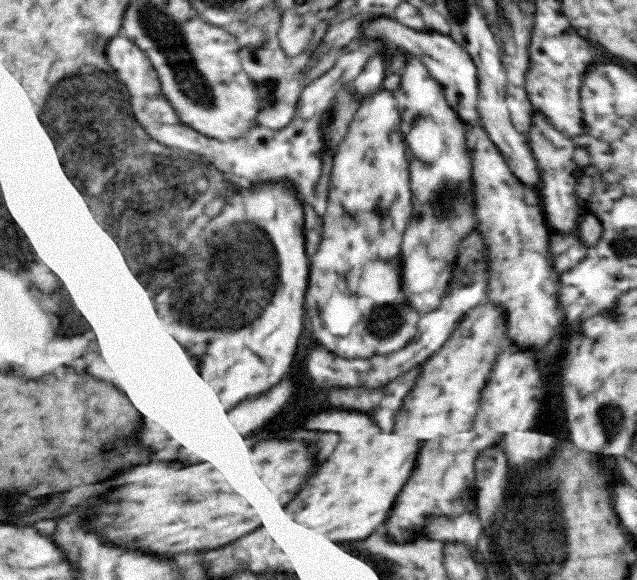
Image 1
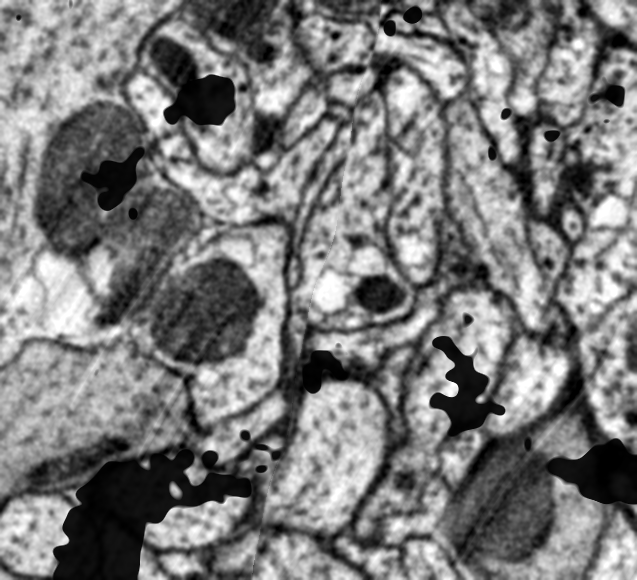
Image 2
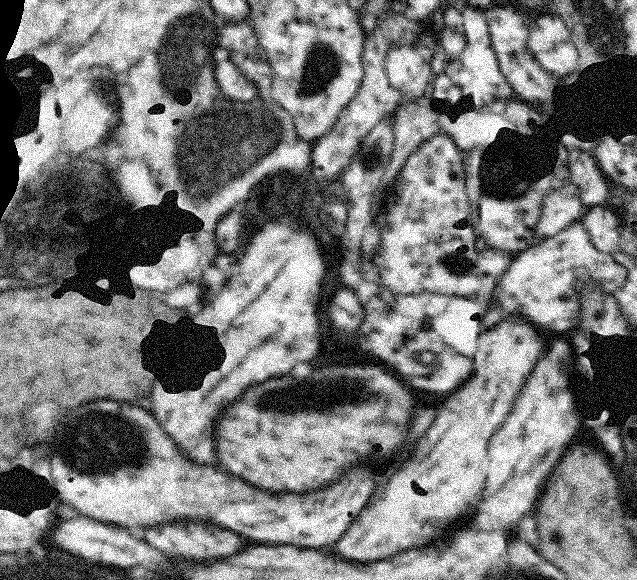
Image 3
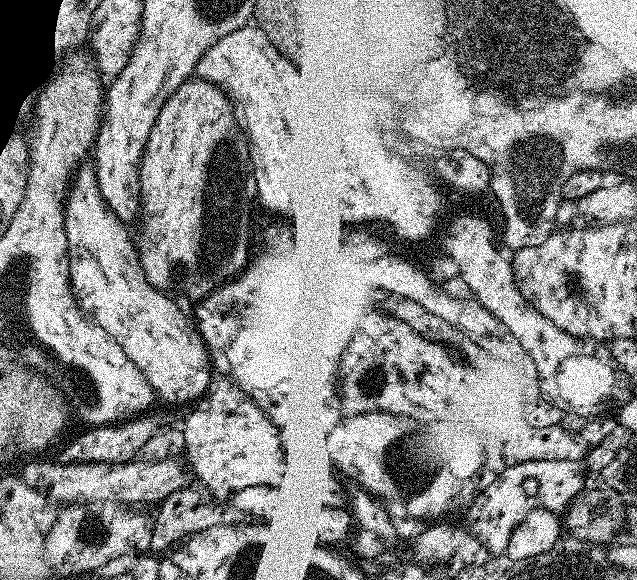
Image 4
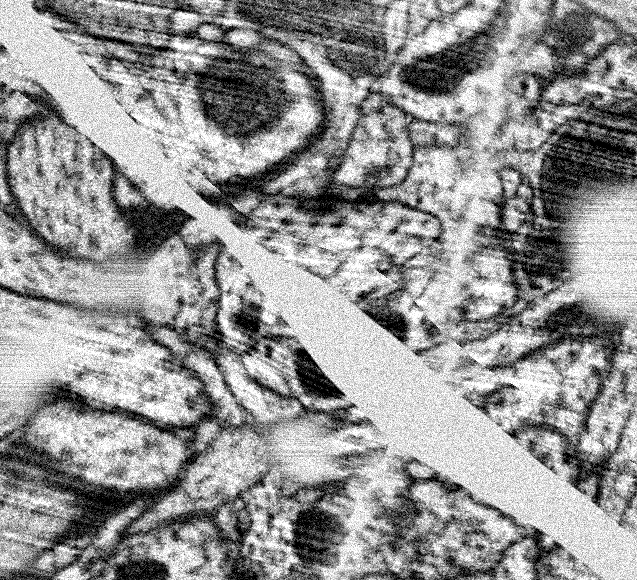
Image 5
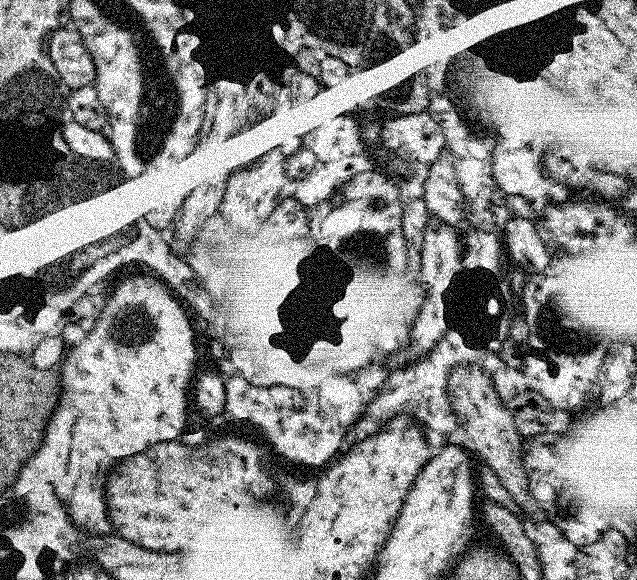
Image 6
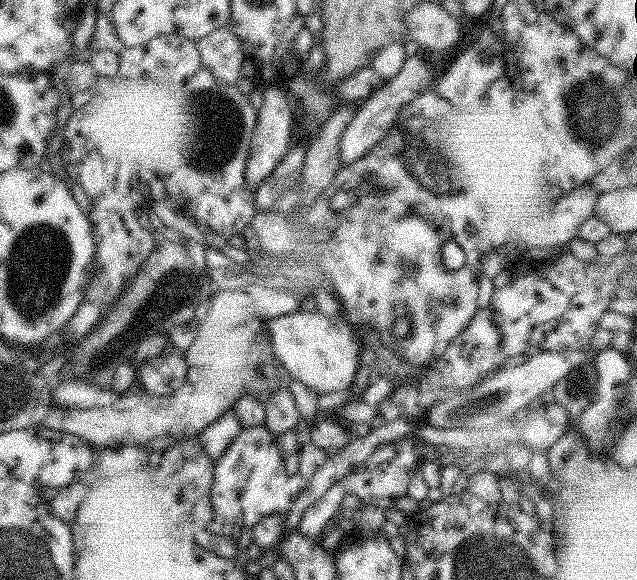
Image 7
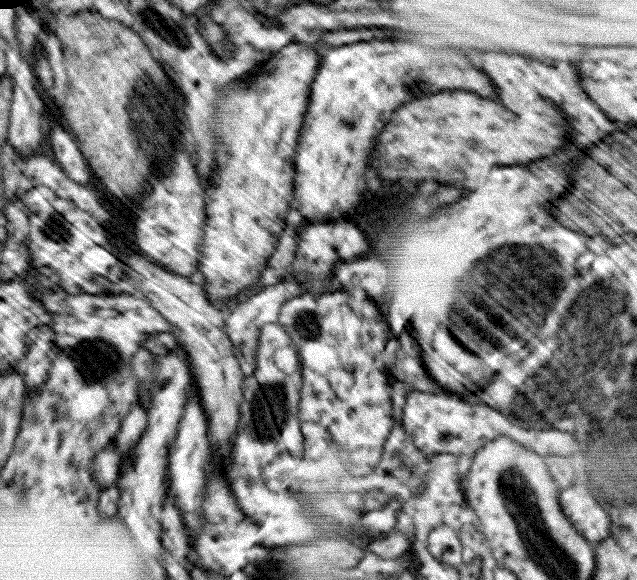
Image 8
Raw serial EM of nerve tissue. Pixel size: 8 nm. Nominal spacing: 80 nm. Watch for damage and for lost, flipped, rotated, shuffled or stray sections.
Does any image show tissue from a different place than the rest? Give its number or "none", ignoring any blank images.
7

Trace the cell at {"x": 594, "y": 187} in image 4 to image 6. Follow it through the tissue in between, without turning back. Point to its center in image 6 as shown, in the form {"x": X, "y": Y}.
{"x": 86, "y": 143}

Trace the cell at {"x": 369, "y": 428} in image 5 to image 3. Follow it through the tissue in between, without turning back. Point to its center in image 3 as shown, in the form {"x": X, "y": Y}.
{"x": 593, "y": 189}

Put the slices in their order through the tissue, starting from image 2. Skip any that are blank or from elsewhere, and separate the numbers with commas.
2, 1, 8, 5, 6, 3, 4

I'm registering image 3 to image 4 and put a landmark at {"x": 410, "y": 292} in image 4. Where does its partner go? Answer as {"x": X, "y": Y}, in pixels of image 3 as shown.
{"x": 354, "y": 248}

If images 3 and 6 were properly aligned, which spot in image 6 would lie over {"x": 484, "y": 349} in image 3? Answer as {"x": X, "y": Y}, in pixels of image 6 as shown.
{"x": 360, "y": 462}

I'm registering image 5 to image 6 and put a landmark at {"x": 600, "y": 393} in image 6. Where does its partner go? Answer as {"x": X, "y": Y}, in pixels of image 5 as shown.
{"x": 267, "y": 579}

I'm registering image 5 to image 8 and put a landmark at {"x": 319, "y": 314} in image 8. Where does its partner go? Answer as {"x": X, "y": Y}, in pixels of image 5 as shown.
{"x": 232, "y": 302}

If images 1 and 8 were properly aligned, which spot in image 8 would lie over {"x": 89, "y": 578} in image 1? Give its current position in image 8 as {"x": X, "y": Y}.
{"x": 570, "y": 79}

